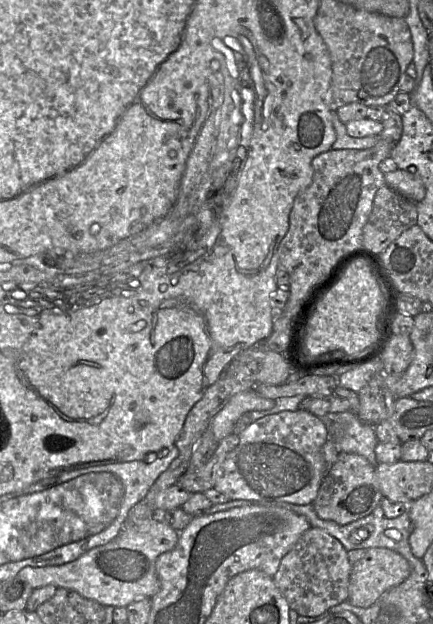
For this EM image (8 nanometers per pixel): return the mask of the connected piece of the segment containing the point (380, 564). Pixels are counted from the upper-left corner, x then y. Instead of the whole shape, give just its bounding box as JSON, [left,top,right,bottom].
[347,548,410,608]

